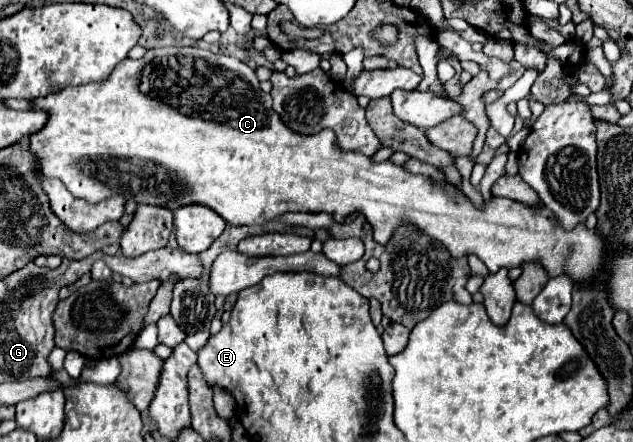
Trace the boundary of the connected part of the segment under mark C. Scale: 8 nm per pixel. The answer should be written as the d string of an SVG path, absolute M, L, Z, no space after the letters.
M148 49L140 59L124 59L102 85L67 87L50 97L30 99L30 109L48 113L44 129L30 135L30 151L40 161L42 175L60 179L76 197L90 203L104 201L112 195L122 195L136 203L166 205L172 211L182 205L200 203L214 209L230 225L262 225L288 211L326 211L342 223L344 217L360 211L374 227L374 237L382 245L392 237L396 225L412 223L422 233L444 243L452 257L478 255L490 273L520 265L522 261L540 261L550 277L568 273L572 281L580 281L604 257L600 235L594 229L586 229L580 223L576 229L564 231L546 207L532 209L512 199L494 197L480 211L450 183L440 185L430 177L412 175L390 161L372 163L362 153L340 151L330 131L312 137L292 133L272 109L270 93L260 91L254 69L234 57L206 49Z

